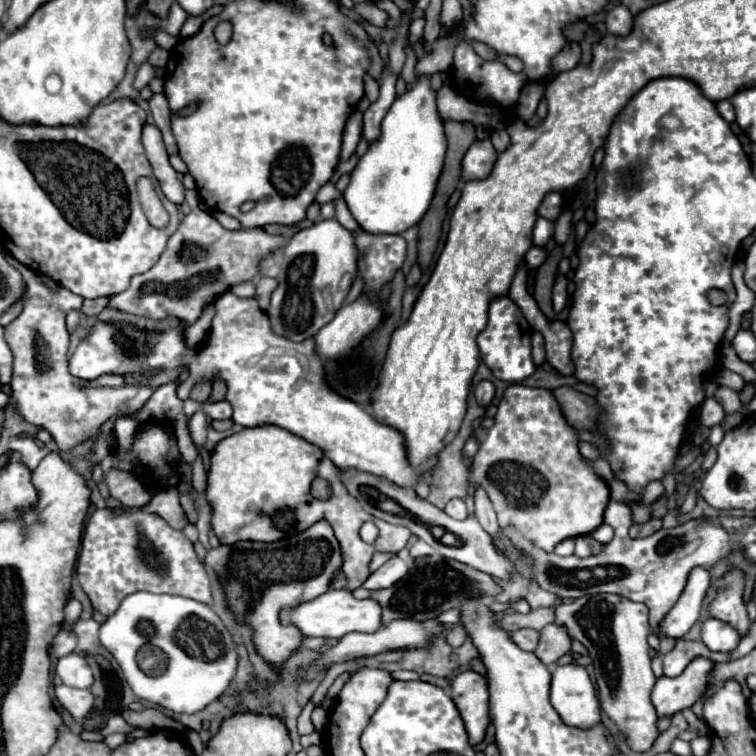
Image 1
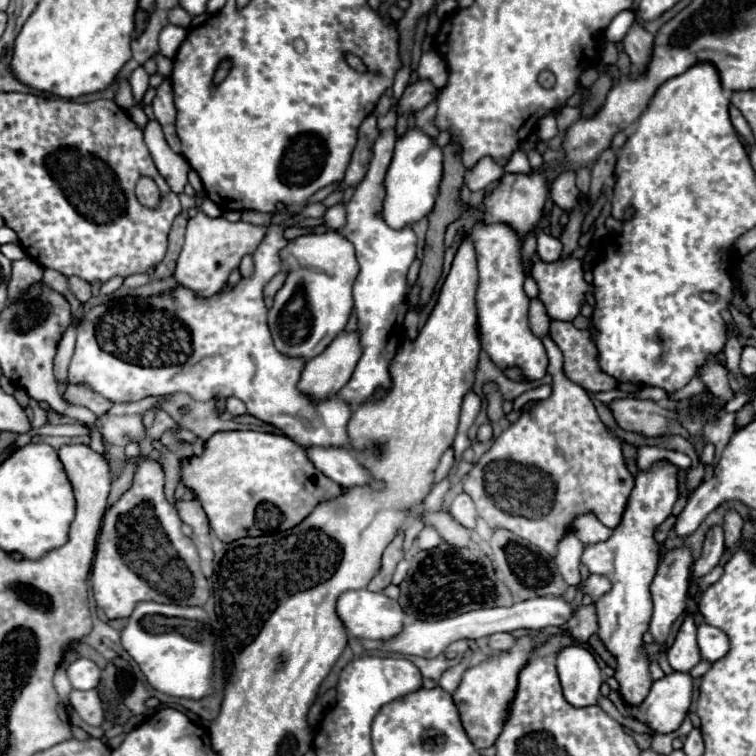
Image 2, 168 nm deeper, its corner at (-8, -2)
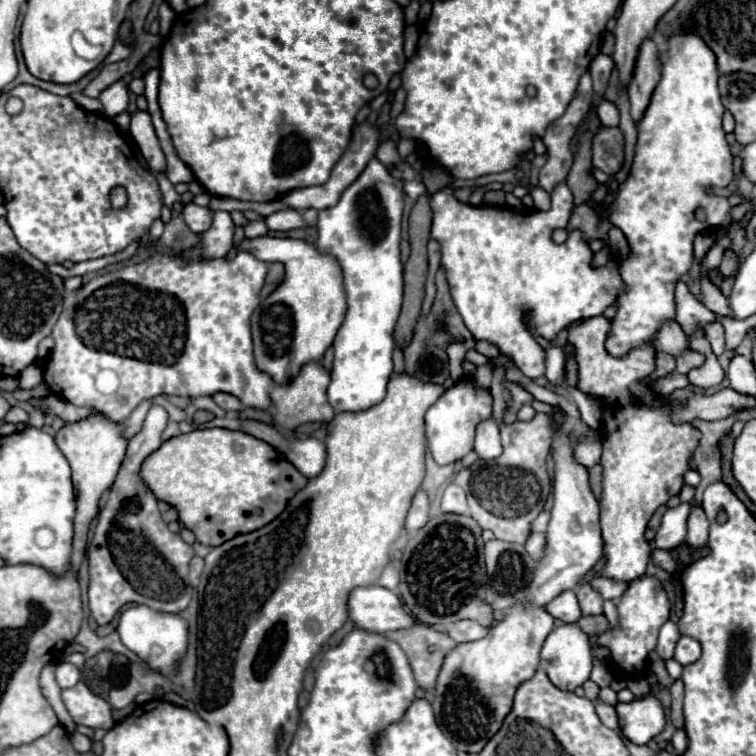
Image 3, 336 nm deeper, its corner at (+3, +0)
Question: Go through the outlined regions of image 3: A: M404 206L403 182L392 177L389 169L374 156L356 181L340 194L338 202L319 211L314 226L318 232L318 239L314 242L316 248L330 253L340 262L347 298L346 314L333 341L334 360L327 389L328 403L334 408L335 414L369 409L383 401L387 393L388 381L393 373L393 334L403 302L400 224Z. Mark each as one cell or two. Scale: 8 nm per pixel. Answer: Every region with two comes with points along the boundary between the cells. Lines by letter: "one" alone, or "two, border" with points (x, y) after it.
A: one

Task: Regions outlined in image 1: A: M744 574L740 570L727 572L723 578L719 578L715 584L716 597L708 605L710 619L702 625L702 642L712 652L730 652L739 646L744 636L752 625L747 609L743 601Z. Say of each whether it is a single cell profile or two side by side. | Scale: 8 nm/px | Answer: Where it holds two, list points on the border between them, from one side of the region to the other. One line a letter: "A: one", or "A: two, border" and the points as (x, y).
A: two, border (710, 618), (719, 618), (728, 622), (741, 636)

